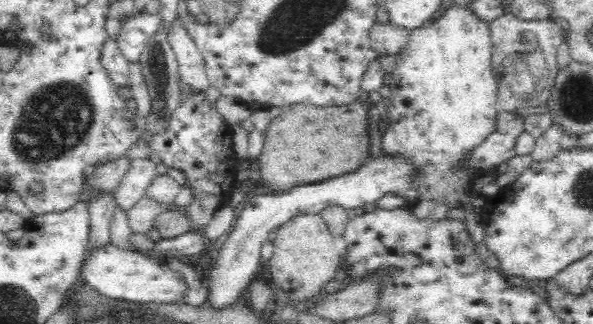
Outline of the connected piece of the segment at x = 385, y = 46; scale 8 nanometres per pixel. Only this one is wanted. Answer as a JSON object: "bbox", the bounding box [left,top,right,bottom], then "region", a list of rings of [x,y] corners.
{"bbox":[371,22,410,55],"region":[[[376,22],[371,29],[371,48],[381,55],[396,55],[407,43],[410,30],[398,27],[390,22]]]}

